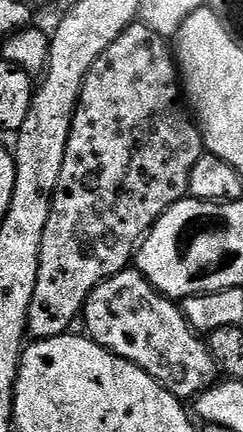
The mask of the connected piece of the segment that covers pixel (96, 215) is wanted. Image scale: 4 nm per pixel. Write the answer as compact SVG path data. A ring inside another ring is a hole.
M143 21L131 23L120 34L118 41L114 41L114 45L109 45L106 53L102 53L102 57L98 57L94 65L90 65L90 73L86 73L86 81L80 90L74 121L70 129L70 141L66 145L66 157L62 161L62 174L58 177L58 185L54 189L54 197L50 205L50 217L46 220L46 230L42 233L42 249L38 257L38 285L34 285L34 301L30 301L28 310L28 335L33 340L69 334L71 327L68 326L75 319L77 322L81 318L90 293L94 293L94 289L112 275L129 270L144 236L152 230L158 217L162 217L162 213L166 213L170 205L182 201L188 195L190 173L194 165L198 165L198 161L206 153L204 136L201 135L199 126L182 102L182 80L178 63L169 44L167 47L164 43L167 43L165 36L154 33L154 29L147 27Z

